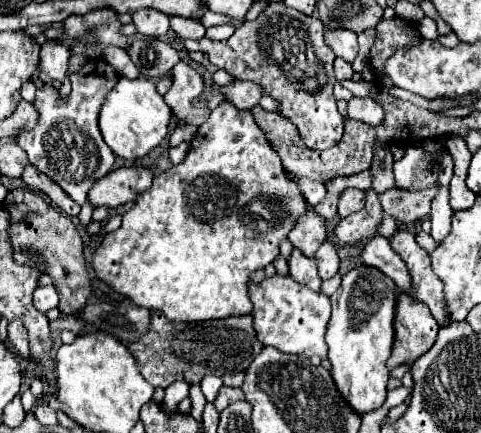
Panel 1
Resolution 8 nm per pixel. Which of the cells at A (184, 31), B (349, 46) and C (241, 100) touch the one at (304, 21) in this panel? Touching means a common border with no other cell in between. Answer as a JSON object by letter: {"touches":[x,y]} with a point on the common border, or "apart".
{"A":{"touches":[194,40]},"B":{"touches":[327,44]},"C":{"touches":[253,82]}}

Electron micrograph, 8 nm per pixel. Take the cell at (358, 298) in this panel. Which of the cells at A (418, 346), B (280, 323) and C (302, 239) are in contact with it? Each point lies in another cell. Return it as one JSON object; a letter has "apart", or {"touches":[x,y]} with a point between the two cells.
{"A":{"touches":[394,332]},"B":{"touches":[326,327]},"C":"apart"}

